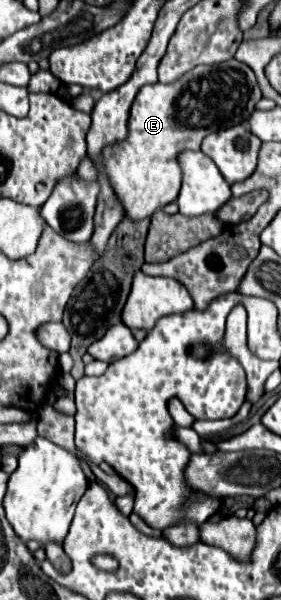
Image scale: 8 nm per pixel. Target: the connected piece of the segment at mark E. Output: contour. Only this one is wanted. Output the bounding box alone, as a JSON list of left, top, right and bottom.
[102,58,262,222]

